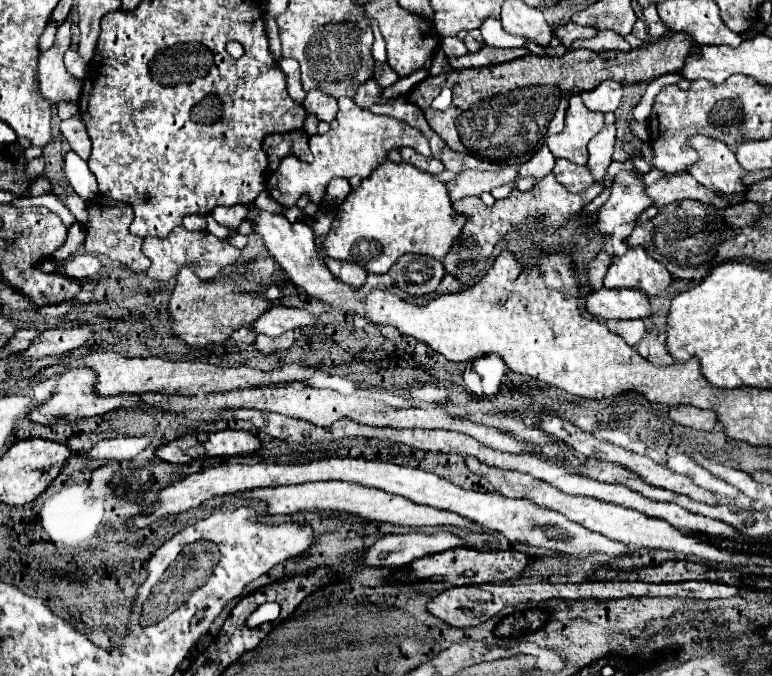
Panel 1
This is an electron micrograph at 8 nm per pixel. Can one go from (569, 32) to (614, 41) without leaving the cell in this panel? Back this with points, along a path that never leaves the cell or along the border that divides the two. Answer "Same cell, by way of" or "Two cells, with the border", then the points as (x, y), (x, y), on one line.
Two cells, with the border (570, 47), (570, 45), (575, 40), (589, 39), (595, 37), (598, 34), (598, 31)

